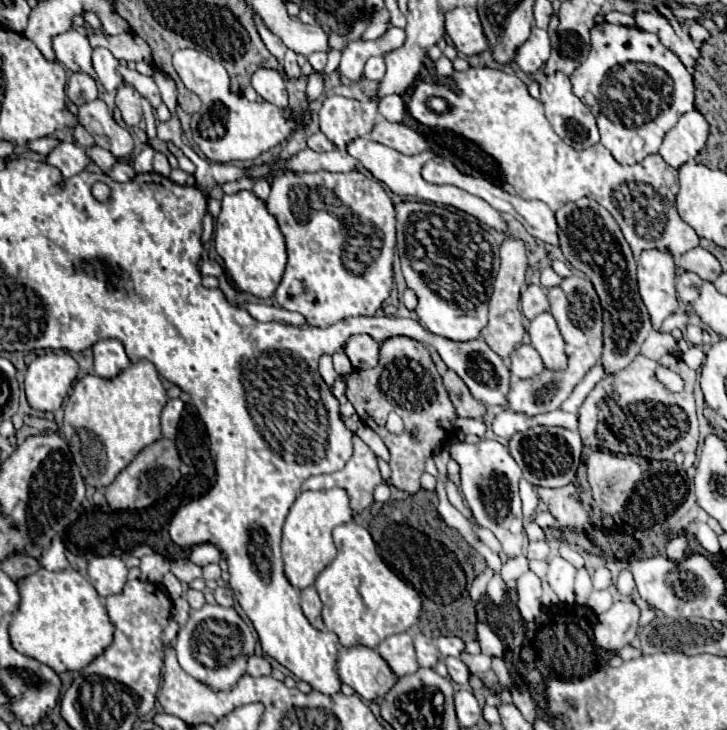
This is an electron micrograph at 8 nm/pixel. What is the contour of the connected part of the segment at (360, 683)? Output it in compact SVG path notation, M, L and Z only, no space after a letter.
M362 644L340 648L338 674L344 684L368 702L384 698L398 680L388 662L376 650Z

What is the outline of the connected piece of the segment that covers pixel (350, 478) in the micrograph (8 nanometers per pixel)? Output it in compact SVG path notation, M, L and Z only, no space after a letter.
M356 434L352 436L352 444L354 444L354 454L342 470L332 474L310 476L302 484L302 490L342 488L350 498L352 512L360 514L364 508L368 508L374 502L372 490L378 484L382 484L382 476L380 476L374 452Z

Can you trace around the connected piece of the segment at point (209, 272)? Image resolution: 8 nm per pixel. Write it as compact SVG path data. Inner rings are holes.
M200 260L198 270L202 276L220 276L224 272L216 260Z

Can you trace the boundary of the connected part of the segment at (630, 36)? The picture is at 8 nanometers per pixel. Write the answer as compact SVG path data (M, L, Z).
M596 24L590 30L592 48L588 58L570 74L572 92L592 110L598 130L600 130L600 142L612 150L612 156L620 164L638 164L648 154L656 154L664 134L676 124L676 120L690 112L694 108L694 82L692 74L686 70L686 66L680 62L676 54L672 54L668 48L660 44L656 34L644 32L636 26L618 26L618 24Z

